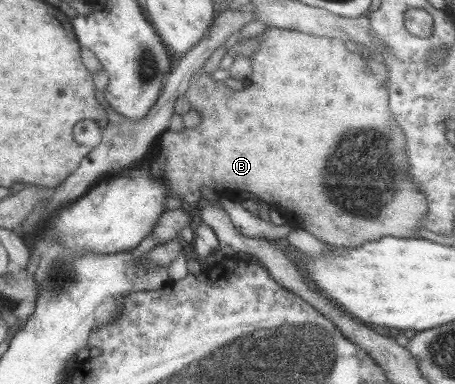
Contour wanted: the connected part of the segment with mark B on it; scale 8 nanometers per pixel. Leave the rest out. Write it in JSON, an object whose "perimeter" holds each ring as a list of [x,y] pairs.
{"perimeter":[[[267,27],[260,34],[248,36],[255,37],[256,49],[247,57],[250,62],[251,74],[247,77],[254,87],[244,89],[244,97],[240,97],[240,91],[234,91],[226,87],[221,80],[213,80],[209,73],[199,69],[188,81],[188,89],[184,95],[190,107],[201,113],[200,123],[196,127],[184,128],[182,132],[164,131],[160,135],[157,149],[162,149],[166,154],[166,164],[163,180],[166,183],[170,195],[180,197],[186,203],[198,203],[200,187],[204,185],[212,188],[219,196],[232,201],[260,200],[264,201],[276,211],[283,213],[289,226],[305,229],[310,235],[330,246],[356,247],[367,241],[376,241],[379,237],[392,235],[392,237],[412,237],[417,229],[422,228],[420,220],[427,212],[427,201],[423,193],[412,185],[408,177],[408,159],[404,153],[404,133],[396,127],[396,121],[392,121],[392,113],[388,109],[388,91],[386,85],[382,85],[372,71],[366,69],[366,59],[358,57],[365,55],[359,49],[355,49],[341,39],[329,37],[314,37],[313,34],[305,34],[289,29]]]}

